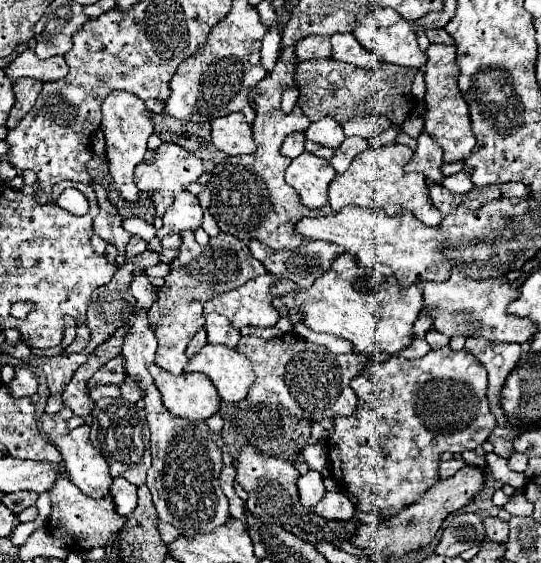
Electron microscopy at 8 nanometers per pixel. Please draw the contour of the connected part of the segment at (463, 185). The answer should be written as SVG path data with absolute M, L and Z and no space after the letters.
M457 172L453 176L447 176L447 178L443 178L441 184L453 194L465 194L465 192L469 192L473 188L473 184L471 184L471 180L469 180L469 176L465 172Z

